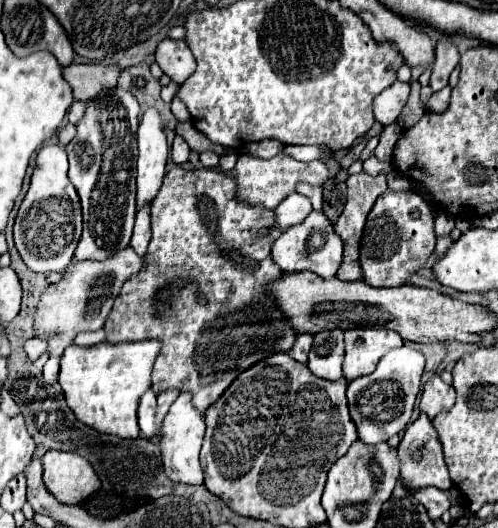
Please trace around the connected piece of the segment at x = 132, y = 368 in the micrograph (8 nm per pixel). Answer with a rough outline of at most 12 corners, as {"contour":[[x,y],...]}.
{"contour":[[161,341],[67,347],[59,385],[77,419],[139,437]]}

